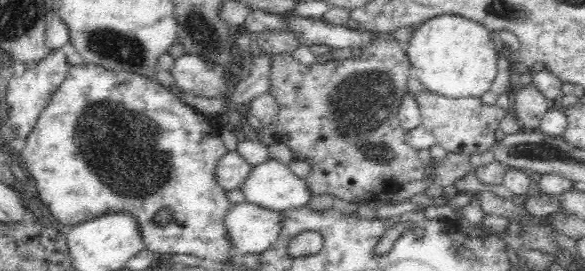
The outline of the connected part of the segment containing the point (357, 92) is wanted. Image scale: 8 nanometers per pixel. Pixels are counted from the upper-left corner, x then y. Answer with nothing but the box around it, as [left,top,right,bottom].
[269,38,423,202]

